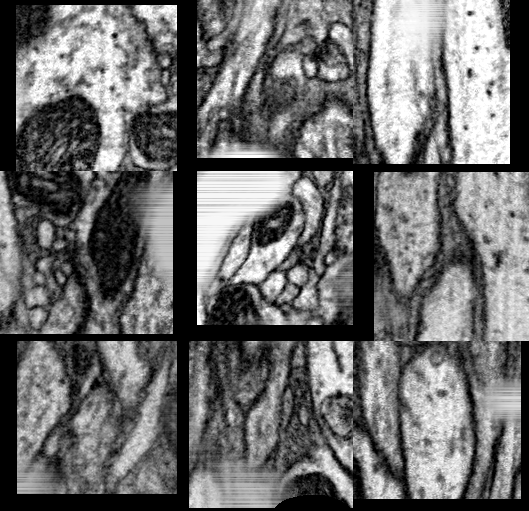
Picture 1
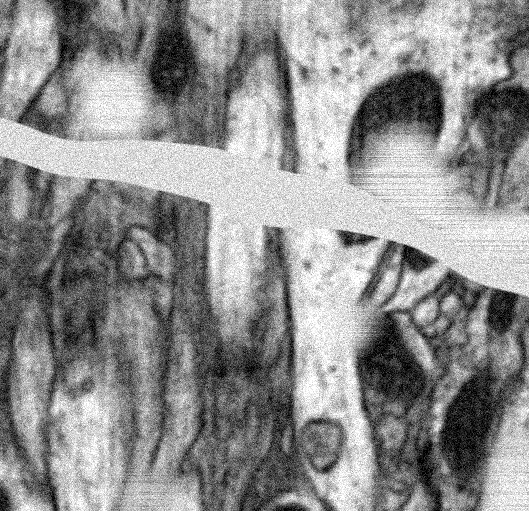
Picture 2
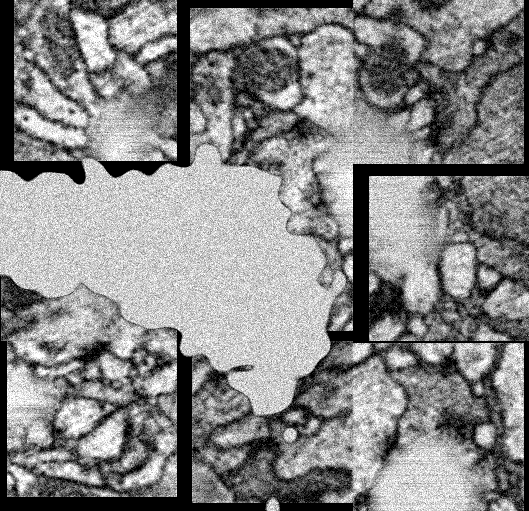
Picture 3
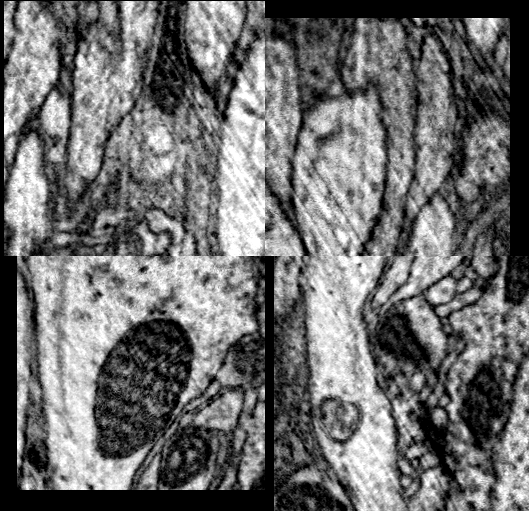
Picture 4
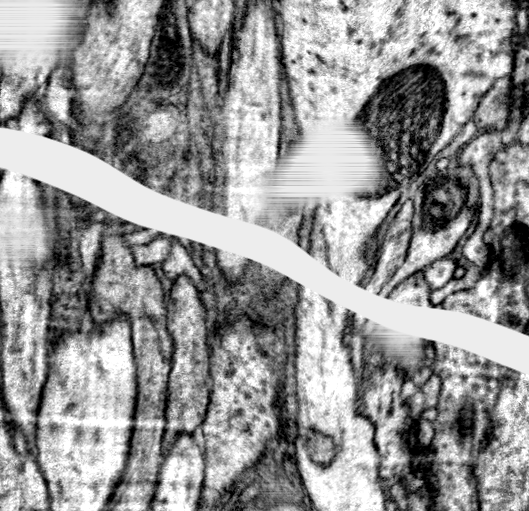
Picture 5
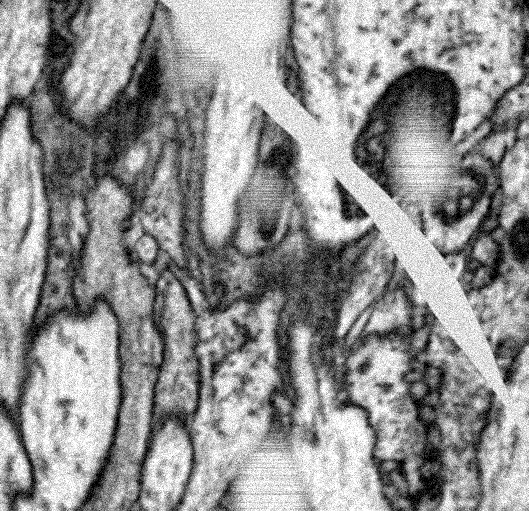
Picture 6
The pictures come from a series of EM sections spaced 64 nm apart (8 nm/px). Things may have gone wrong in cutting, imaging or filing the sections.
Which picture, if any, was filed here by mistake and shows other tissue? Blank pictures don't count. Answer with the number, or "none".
3

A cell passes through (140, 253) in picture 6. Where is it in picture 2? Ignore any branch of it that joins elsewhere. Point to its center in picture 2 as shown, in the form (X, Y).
(132, 262)

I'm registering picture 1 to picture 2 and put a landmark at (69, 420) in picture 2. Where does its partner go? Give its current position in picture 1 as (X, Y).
(417, 392)

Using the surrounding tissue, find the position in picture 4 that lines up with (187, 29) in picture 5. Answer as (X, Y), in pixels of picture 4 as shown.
(186, 43)

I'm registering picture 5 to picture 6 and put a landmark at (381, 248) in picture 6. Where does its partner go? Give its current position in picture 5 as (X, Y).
(398, 222)

